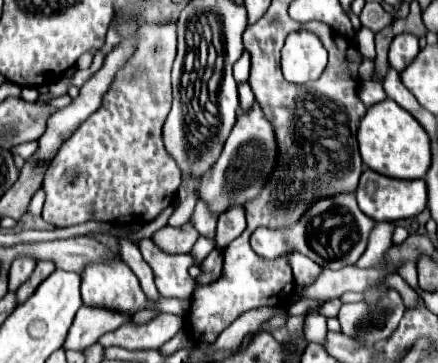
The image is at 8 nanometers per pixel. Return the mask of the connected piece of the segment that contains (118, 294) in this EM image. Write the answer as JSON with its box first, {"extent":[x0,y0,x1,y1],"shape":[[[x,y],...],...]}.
{"extent":[81,260,191,318],"shape":[[[109,260],[109,262],[95,262],[91,266],[87,266],[87,270],[81,274],[83,282],[81,282],[81,296],[85,306],[93,306],[93,308],[107,308],[107,310],[115,310],[121,314],[127,314],[129,318],[133,318],[139,310],[147,310],[153,308],[157,312],[169,312],[169,314],[177,314],[177,316],[185,316],[189,312],[191,300],[177,300],[177,298],[159,298],[157,302],[151,302],[141,286],[137,276],[133,274],[133,270],[121,262],[121,260]]]}

